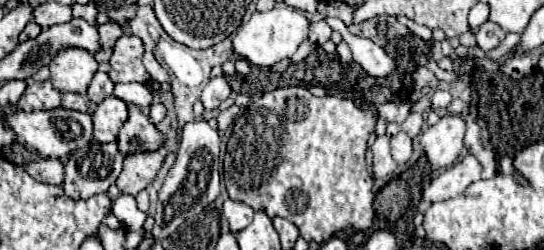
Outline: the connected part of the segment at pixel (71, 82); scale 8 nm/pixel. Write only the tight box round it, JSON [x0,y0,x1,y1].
[49,49,97,95]

